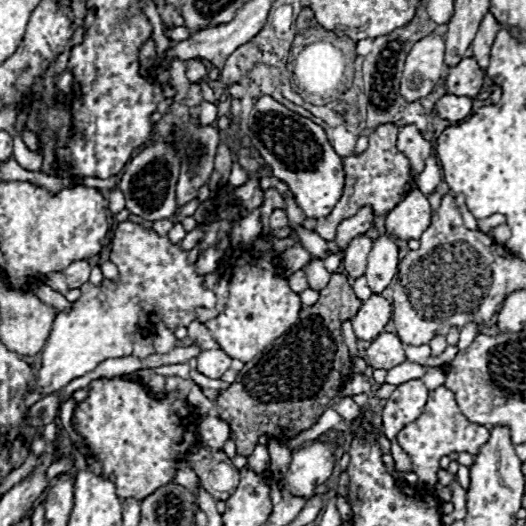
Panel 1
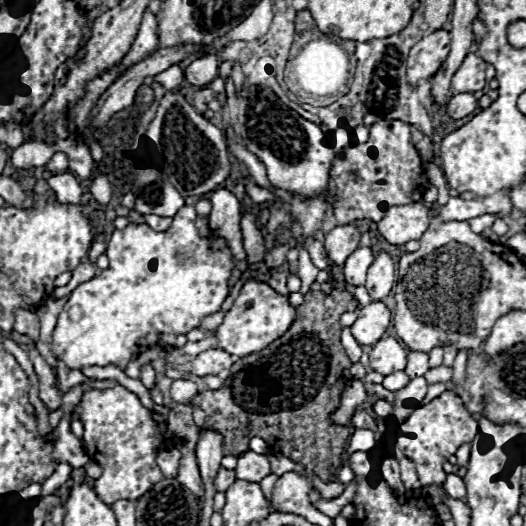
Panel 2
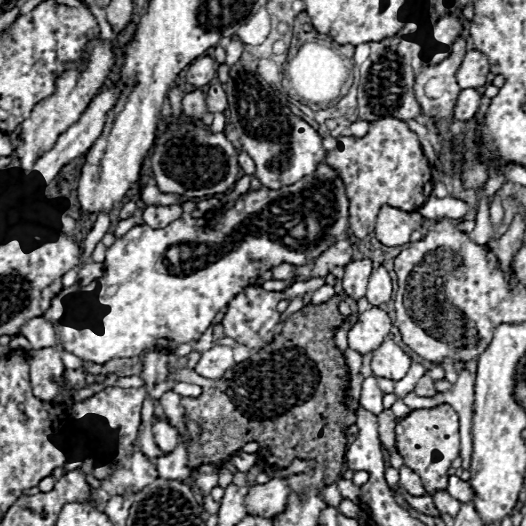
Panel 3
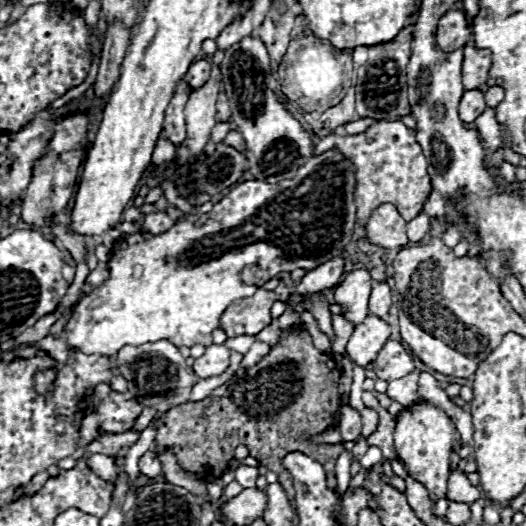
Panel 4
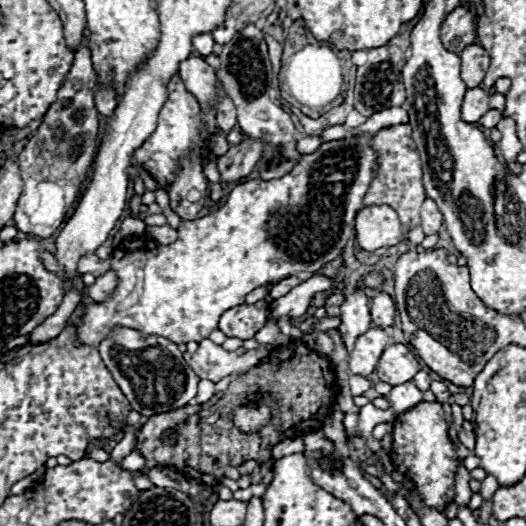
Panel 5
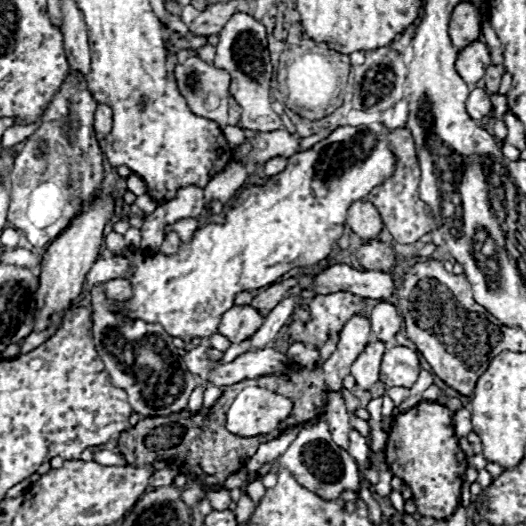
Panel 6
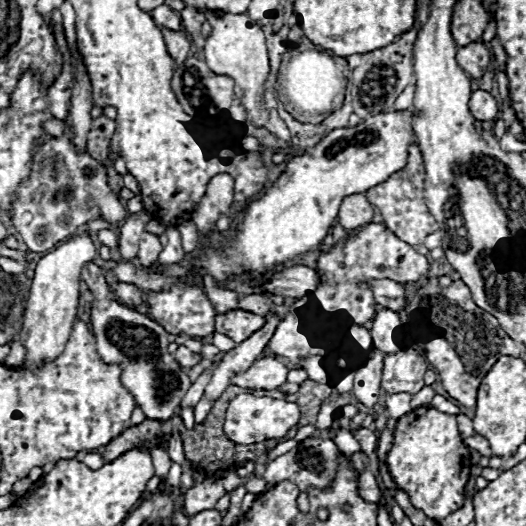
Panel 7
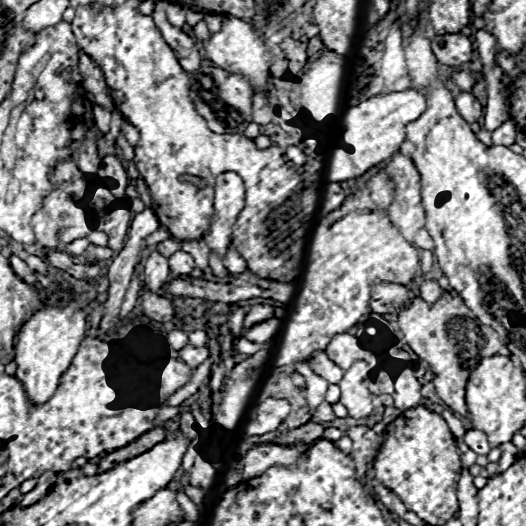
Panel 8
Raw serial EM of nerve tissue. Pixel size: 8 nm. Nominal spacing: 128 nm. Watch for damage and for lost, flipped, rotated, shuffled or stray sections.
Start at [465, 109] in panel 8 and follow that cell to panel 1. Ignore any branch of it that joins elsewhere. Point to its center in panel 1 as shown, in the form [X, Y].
[451, 107]

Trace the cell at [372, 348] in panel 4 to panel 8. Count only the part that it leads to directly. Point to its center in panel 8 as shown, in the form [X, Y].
[355, 396]

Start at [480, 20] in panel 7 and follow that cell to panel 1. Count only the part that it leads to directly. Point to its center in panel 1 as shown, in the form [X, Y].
[421, 75]

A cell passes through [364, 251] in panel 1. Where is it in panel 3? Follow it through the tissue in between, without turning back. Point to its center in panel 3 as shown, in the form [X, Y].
[357, 274]

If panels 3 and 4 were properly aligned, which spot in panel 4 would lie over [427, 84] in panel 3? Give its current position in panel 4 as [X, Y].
[427, 84]

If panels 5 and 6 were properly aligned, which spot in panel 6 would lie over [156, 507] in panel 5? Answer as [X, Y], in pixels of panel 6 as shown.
[156, 507]

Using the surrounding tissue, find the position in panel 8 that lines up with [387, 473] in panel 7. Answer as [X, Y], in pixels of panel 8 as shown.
[377, 470]

